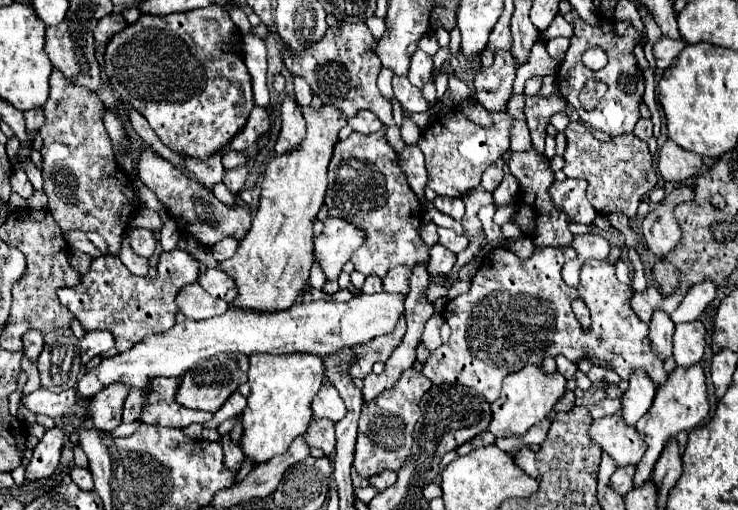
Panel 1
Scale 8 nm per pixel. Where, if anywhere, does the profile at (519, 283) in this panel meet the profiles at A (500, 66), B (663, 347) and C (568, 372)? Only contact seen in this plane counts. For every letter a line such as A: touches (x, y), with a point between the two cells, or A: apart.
A: apart
B: touches (650, 345)
C: touches (566, 358)

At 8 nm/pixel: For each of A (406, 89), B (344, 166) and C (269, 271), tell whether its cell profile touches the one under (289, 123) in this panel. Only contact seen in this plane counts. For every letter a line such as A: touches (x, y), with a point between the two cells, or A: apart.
A: apart
B: apart
C: touches (302, 139)

